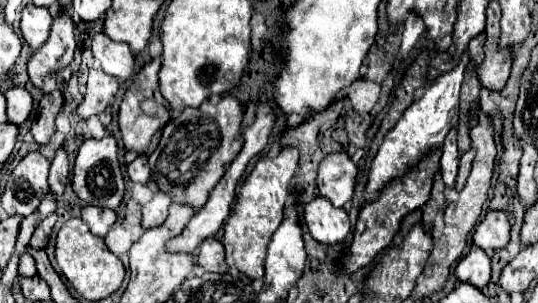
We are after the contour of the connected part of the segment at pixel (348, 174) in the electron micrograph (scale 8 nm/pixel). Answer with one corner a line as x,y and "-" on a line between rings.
333,152
325,156
317,172
319,194
329,198
333,206
341,208
353,196
357,166
345,152

